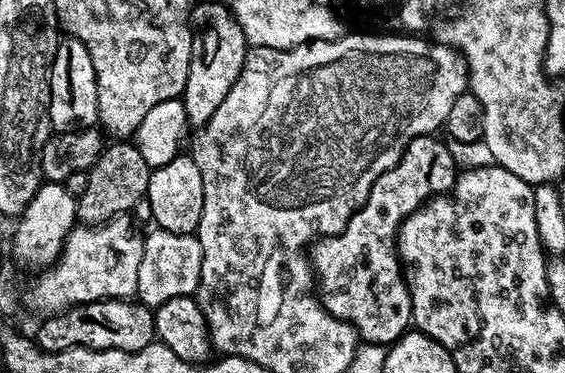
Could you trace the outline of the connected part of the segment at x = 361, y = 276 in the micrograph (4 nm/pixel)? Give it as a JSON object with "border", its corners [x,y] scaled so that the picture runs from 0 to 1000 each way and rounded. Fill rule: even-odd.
{"border":[[[752,359],[736,375],[729,375],[722,386],[722,397],[715,408],[715,418],[708,418],[708,429],[694,450],[687,450],[687,461],[680,461],[680,472],[673,472],[673,483],[665,483],[665,493],[658,493],[658,515],[651,515],[651,536],[644,536],[644,547],[634,566],[616,590],[616,601],[609,611],[605,627],[588,627],[582,638],[561,641],[547,662],[545,689],[549,708],[556,718],[556,743],[559,748],[559,786],[570,804],[570,823],[575,826],[582,842],[595,847],[602,858],[609,858],[627,887],[634,895],[635,909],[642,920],[655,920],[658,925],[673,925],[676,930],[688,930],[692,922],[704,914],[713,895],[727,882],[729,855],[726,850],[726,772],[719,764],[719,737],[712,694],[704,689],[704,614],[712,606],[712,592],[719,587],[724,574],[736,568],[750,544],[759,542],[761,534],[775,528],[779,520],[793,520],[804,507],[804,485],[811,477],[814,464],[814,437],[804,426],[795,389],[788,378],[784,383],[775,365],[763,365]]]}

